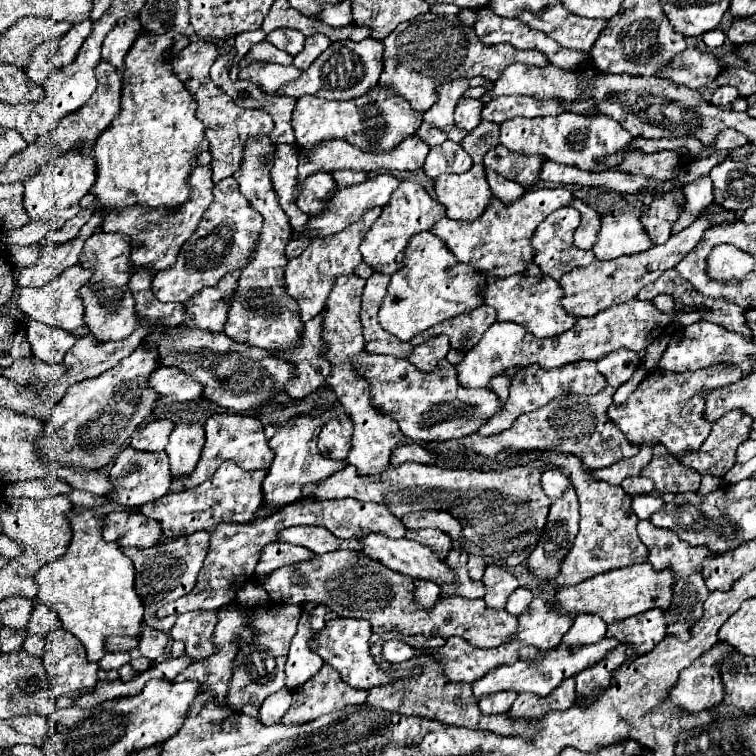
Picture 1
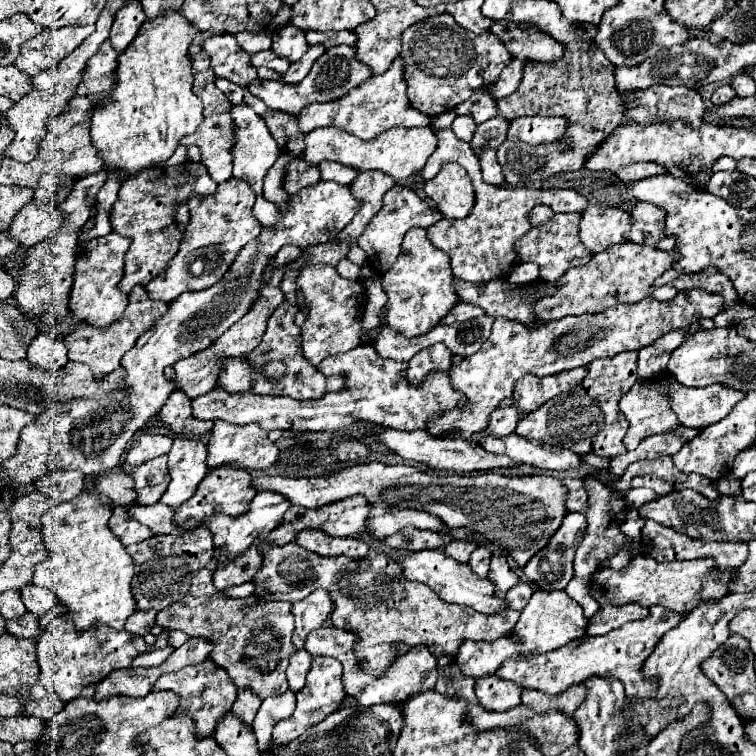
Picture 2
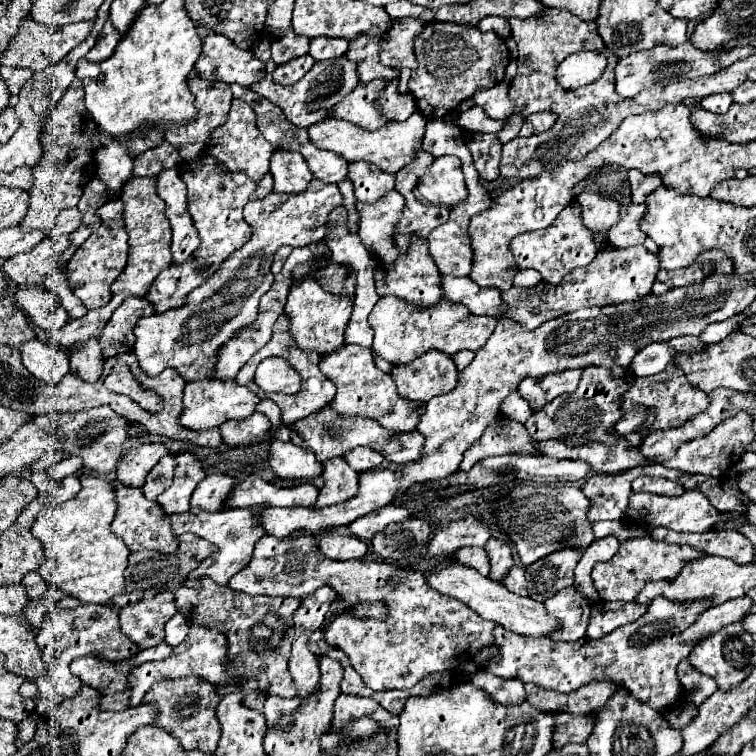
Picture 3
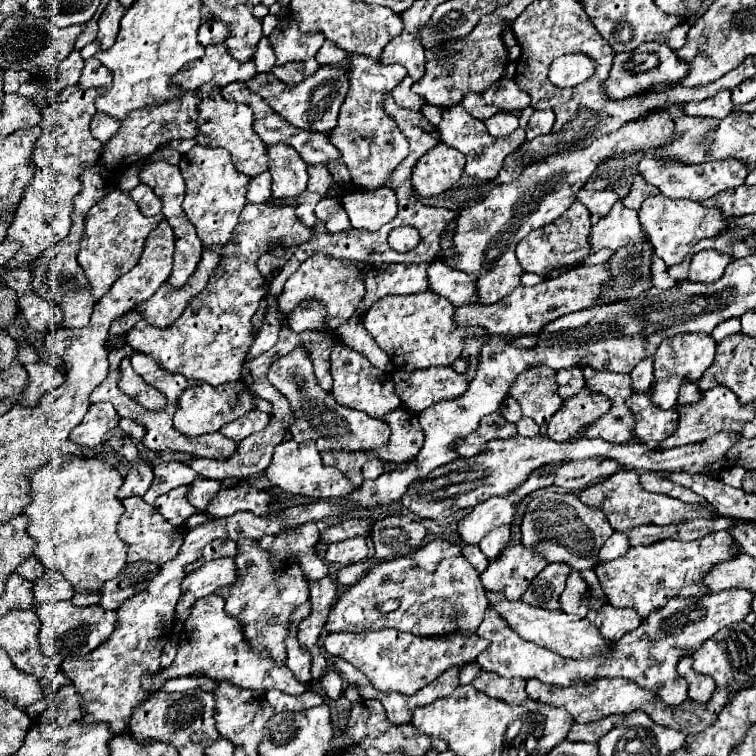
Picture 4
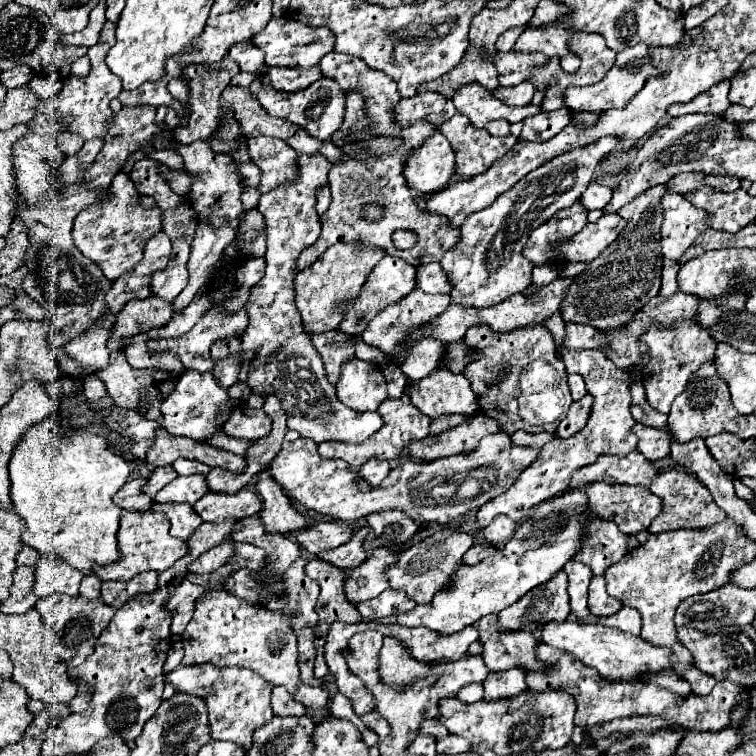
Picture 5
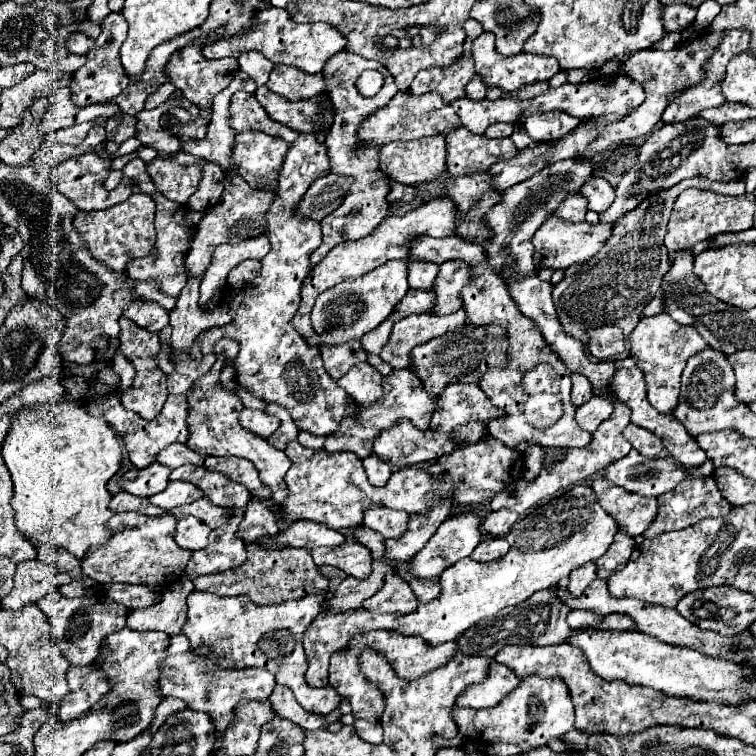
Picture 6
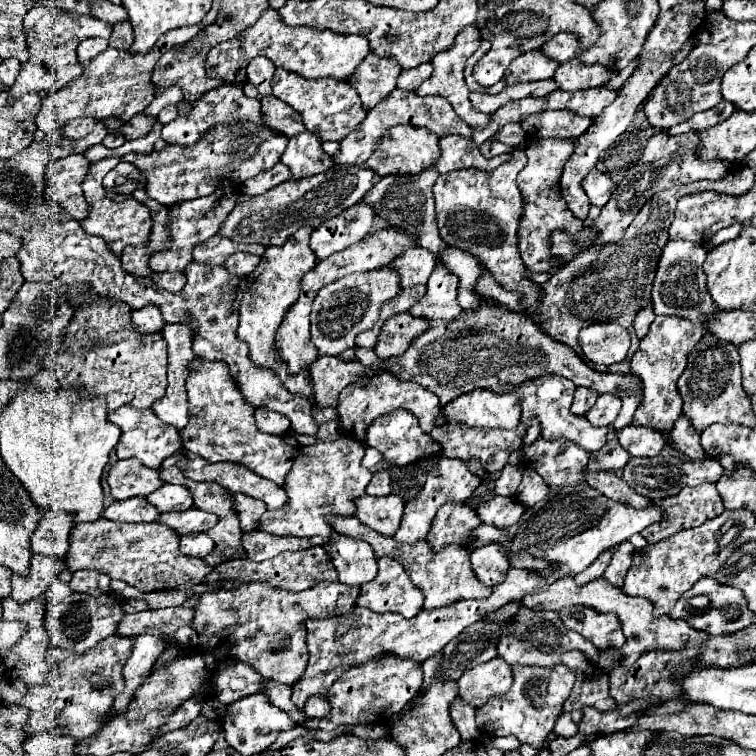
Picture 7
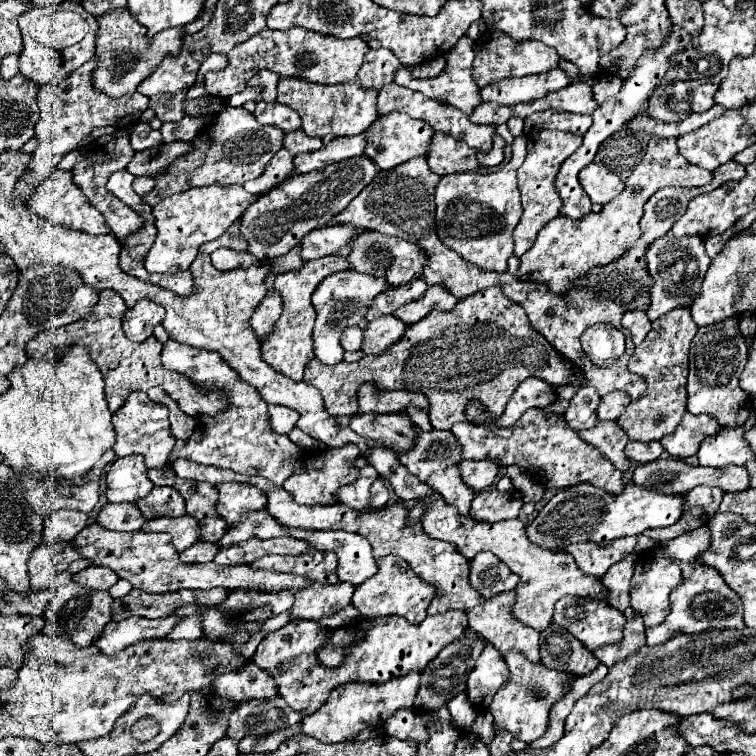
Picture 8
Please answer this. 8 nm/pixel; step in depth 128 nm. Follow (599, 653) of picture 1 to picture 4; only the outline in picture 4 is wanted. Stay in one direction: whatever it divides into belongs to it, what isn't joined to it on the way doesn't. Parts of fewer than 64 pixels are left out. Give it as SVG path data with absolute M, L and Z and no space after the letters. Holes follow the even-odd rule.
M740 588L722 590L718 594L704 594L698 598L670 598L666 606L650 612L650 616L642 620L642 624L634 632L628 632L624 638L614 640L606 656L586 660L562 658L548 648L526 642L518 634L514 634L514 630L496 612L486 612L482 624L478 626L478 634L486 636L486 640L490 640L490 646L480 654L480 658L476 658L476 662L482 666L482 670L494 672L502 678L536 678L544 684L554 684L560 688L568 688L580 680L594 682L600 678L626 678L654 692L664 704L676 706L688 698L688 684L676 672L678 660L684 656L692 656L692 652L698 650L720 628L744 620L744 616L750 612L752 598L752 592L742 592Z

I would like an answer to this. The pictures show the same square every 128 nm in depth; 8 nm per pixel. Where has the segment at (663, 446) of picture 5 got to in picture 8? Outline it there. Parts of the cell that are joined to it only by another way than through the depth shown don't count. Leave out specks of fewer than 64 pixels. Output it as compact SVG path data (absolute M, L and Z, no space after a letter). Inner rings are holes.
M630 440L628 444L626 444L626 456L632 460L632 462L640 462L640 464L644 464L644 462L650 462L650 460L656 460L656 458L660 458L660 454L664 452L664 448L662 448L662 444L660 442L634 442L634 440Z

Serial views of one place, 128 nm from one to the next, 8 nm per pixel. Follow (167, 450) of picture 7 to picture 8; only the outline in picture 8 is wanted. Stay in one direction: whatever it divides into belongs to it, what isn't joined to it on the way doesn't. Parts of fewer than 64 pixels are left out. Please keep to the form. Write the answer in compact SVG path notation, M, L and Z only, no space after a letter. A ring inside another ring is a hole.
M132 392L126 404L112 414L112 424L116 430L116 456L142 454L148 468L162 468L168 462L168 456L176 444L176 438L170 432L168 410L162 404L152 402L146 392Z

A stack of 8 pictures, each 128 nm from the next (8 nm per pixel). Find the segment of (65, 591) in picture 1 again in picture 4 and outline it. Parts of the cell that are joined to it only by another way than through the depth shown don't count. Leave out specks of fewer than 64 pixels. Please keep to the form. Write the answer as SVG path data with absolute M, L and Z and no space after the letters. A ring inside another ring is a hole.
M60 456L48 460L34 476L30 478L30 496L32 502L24 508L24 514L30 518L28 534L36 542L34 556L46 566L60 570L64 578L74 586L74 592L90 594L100 592L106 580L114 580L120 570L126 566L126 542L118 538L116 524L124 514L122 500L118 500L118 490L122 486L122 476L104 462L102 458L80 458L80 456Z

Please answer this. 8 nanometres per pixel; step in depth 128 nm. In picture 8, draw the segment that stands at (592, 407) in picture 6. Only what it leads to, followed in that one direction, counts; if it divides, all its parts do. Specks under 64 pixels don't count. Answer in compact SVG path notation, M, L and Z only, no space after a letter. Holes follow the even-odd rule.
M612 392L600 400L598 406L598 420L618 420L624 408L630 404L630 398L622 392Z

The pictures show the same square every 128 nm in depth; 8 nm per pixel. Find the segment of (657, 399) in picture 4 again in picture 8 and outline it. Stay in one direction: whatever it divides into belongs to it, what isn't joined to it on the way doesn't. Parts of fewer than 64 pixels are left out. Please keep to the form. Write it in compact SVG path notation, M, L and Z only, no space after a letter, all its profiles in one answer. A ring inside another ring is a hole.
M674 308L652 322L652 330L646 340L636 346L628 368L630 372L646 378L648 390L646 394L630 404L622 416L618 418L620 428L628 434L630 440L662 440L662 436L674 432L686 414L686 376L688 376L688 348L698 332L698 324L694 324L688 308Z

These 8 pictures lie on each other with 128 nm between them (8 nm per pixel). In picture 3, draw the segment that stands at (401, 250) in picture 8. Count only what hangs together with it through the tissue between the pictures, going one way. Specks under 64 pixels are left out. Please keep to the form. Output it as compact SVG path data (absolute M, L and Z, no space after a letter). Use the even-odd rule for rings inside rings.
M444 276L442 278L442 288L444 296L448 300L466 304L470 312L476 316L492 316L500 318L502 316L502 290L498 288L480 288L472 278L454 278L454 276Z

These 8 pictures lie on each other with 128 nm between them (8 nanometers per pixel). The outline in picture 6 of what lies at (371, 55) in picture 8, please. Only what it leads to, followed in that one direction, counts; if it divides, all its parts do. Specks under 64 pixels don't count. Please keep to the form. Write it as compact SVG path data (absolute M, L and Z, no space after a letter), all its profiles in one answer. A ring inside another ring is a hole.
M338 52L334 54L332 58L328 58L328 62L324 64L324 70L322 70L322 76L324 76L324 84L326 84L326 90L332 98L332 104L334 104L334 110L336 110L336 116L334 116L334 122L332 122L332 128L328 130L326 134L326 148L328 148L328 158L330 158L330 172L332 174L340 174L340 176L348 176L352 178L352 184L348 188L348 194L344 196L342 204L338 206L336 212L328 214L320 224L322 224L322 236L324 236L324 242L320 244L320 248L316 248L310 256L310 262L312 266L318 264L334 246L338 246L340 242L346 242L346 240L360 240L364 238L366 234L370 234L384 218L390 216L390 210L392 210L392 204L388 202L388 192L394 184L392 178L388 178L378 166L380 166L380 144L362 144L360 138L358 138L358 130L362 126L362 122L372 116L376 110L380 110L382 106L388 104L388 100L398 92L396 84L394 84L394 78L390 76L390 72L378 64L378 62L372 62L372 60L366 60L358 54L352 54L352 52ZM366 68L374 68L378 70L382 76L384 76L384 86L380 88L380 92L374 96L374 98L364 98L358 90L356 90L356 80L358 76L366 70ZM336 218L342 218L342 228L336 228L334 226L334 220Z

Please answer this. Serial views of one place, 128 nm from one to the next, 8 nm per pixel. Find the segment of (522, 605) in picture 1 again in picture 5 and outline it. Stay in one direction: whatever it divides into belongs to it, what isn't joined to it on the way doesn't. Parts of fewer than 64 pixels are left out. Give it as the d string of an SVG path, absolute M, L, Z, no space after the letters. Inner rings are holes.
M580 490L564 492L550 502L534 506L522 522L518 522L514 536L498 546L498 550L482 560L478 566L462 564L454 574L454 580L448 588L438 592L434 600L426 606L416 606L414 610L398 616L388 616L378 622L398 622L402 626L426 626L440 634L452 634L462 630L468 624L474 624L486 614L500 612L516 600L520 600L534 586L550 580L578 550L580 538L584 534L586 514L586 494Z

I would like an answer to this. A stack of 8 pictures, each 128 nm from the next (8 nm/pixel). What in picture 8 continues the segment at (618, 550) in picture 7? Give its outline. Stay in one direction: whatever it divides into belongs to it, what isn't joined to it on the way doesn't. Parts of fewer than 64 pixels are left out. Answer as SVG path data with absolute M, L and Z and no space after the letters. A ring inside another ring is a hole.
M632 552L624 560L612 564L610 570L602 576L602 584L610 590L610 604L618 610L630 606L628 592L630 592L630 578L634 572L634 564L636 564L636 556Z

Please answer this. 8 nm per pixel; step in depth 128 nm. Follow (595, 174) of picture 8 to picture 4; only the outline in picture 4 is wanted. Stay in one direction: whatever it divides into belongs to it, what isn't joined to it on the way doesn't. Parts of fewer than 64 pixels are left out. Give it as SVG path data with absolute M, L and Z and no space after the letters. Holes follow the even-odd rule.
M582 188L578 192L578 202L582 202L590 210L590 214L596 214L600 218L604 218L618 200L620 200L618 192L614 192L610 188L604 188L604 190Z

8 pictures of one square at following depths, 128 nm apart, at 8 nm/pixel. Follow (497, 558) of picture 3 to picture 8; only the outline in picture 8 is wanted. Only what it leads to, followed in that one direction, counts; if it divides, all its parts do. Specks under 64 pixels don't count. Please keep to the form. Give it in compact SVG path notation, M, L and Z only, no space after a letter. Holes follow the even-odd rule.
M498 490L478 492L470 506L470 516L478 522L500 522L518 518L522 508L522 494L518 490L510 490L500 494Z

